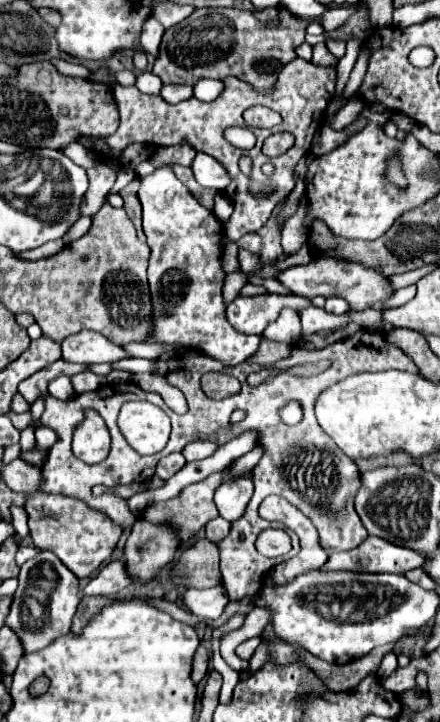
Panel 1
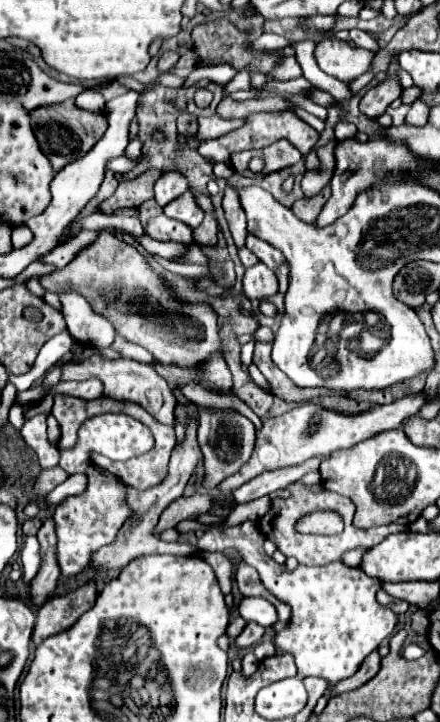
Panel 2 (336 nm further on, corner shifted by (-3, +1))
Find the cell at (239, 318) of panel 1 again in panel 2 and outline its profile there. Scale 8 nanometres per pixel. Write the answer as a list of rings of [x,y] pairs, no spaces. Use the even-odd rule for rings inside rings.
[[[259,260],[251,268],[245,270],[243,276],[243,292],[249,300],[263,300],[277,292],[277,278],[275,274]]]

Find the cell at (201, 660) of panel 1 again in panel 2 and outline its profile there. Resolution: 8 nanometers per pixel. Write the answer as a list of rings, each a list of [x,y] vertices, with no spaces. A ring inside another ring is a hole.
[[[247,622],[247,626],[245,626],[245,630],[237,636],[237,646],[239,648],[249,648],[249,646],[253,646],[253,644],[257,644],[261,638],[263,638],[263,634],[265,634],[265,628],[263,626],[259,626],[259,624],[255,624],[255,622]]]

